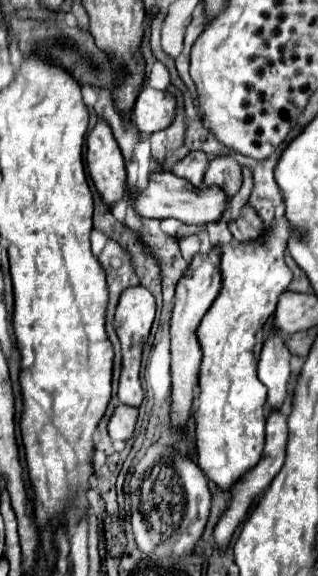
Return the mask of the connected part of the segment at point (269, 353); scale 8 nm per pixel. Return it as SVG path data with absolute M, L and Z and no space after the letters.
M270 335L258 363L258 379L268 387L268 411L282 409L288 397L290 375L290 351L286 351L286 343L280 335Z

